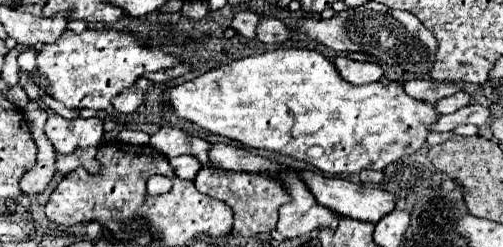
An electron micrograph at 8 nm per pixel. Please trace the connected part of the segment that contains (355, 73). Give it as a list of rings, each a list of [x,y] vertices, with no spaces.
[[[337,57],[333,61],[333,65],[339,71],[339,75],[351,85],[373,83],[373,81],[379,81],[381,75],[383,75],[381,65],[377,65],[377,63],[359,63],[359,61],[351,61],[349,57]]]

